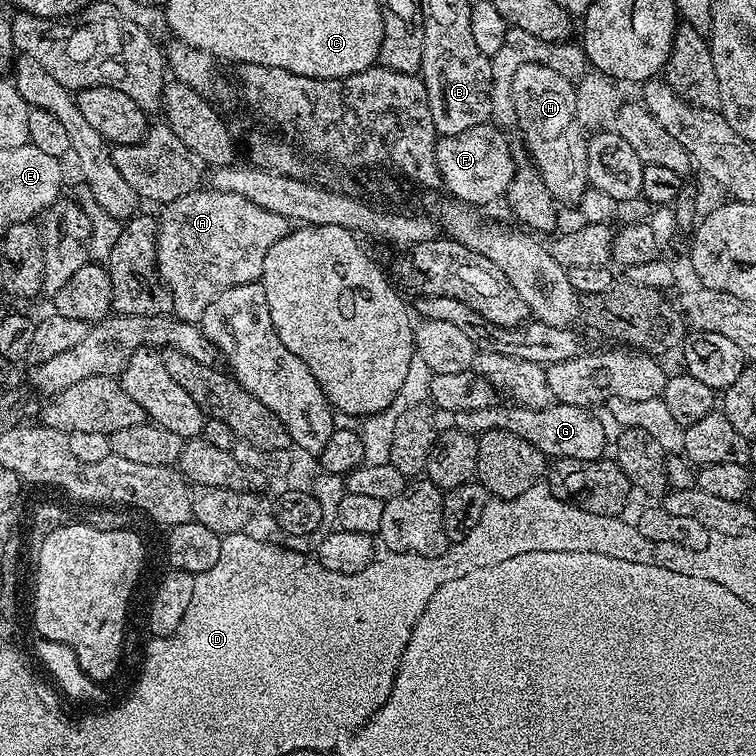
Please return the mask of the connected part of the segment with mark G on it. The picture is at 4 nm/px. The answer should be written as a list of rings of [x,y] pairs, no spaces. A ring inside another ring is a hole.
[[[553,402],[548,408],[532,409],[521,406],[457,412],[454,416],[455,427],[463,432],[479,434],[486,430],[505,428],[530,442],[546,458],[578,458],[579,460],[598,460],[605,455],[604,447],[609,447],[610,437],[604,433],[604,421],[595,411],[578,405],[566,405]]]

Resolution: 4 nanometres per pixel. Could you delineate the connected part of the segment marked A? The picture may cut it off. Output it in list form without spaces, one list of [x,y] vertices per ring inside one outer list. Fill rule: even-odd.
[[[197,190],[163,205],[156,229],[156,269],[172,295],[171,315],[191,324],[199,324],[206,306],[226,290],[243,284],[255,284],[264,275],[266,254],[270,246],[281,240],[290,230],[290,222],[282,214],[262,210],[242,194]]]

